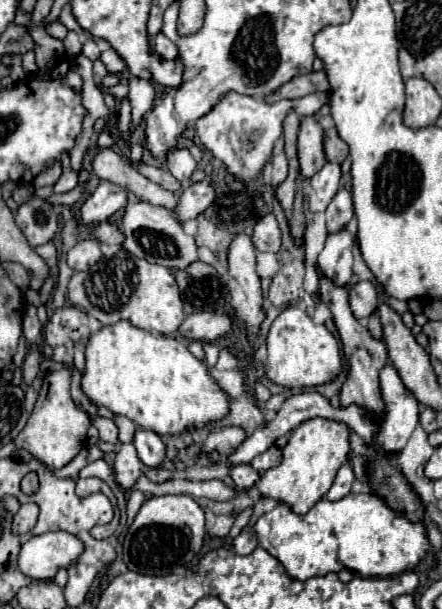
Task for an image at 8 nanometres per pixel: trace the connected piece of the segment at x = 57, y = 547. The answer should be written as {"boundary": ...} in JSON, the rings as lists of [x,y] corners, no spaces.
{"boundary":[[[45,532],[31,536],[19,550],[19,568],[33,580],[51,580],[59,568],[67,568],[83,552],[83,544],[69,532]]]}

